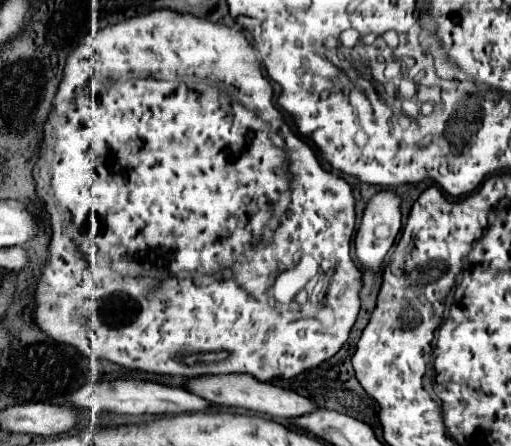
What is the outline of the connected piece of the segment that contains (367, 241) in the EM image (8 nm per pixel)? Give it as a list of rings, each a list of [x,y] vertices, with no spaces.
[[[393,192],[375,194],[363,212],[361,228],[355,236],[357,260],[365,270],[377,274],[385,254],[401,228],[401,198]]]

